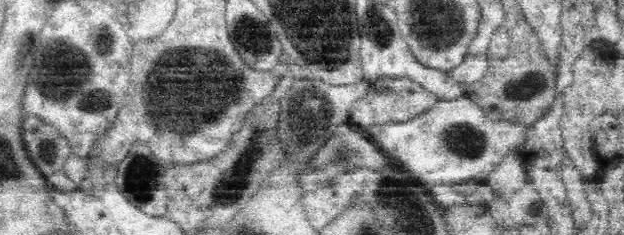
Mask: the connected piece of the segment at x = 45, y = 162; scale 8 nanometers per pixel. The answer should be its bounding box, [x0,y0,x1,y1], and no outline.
[20,116,71,174]

